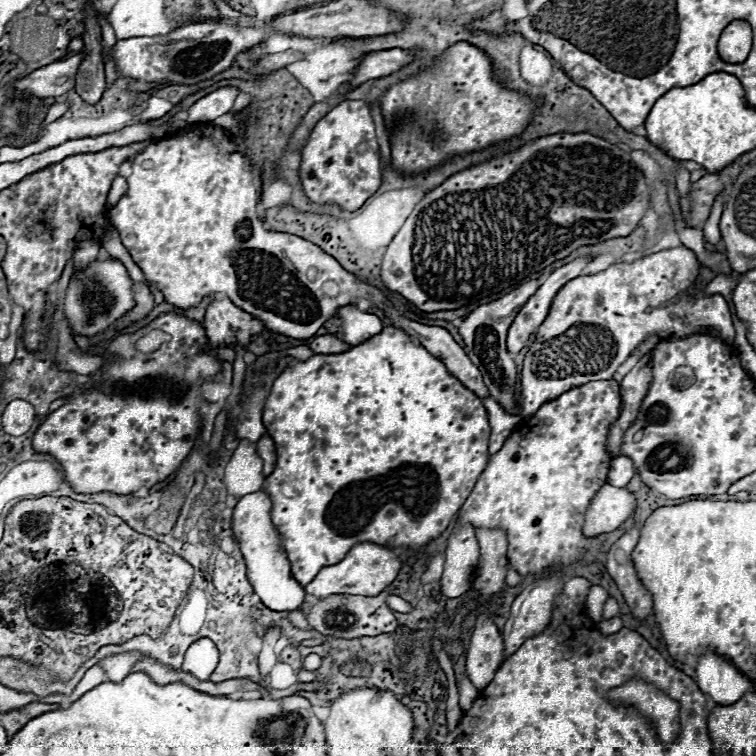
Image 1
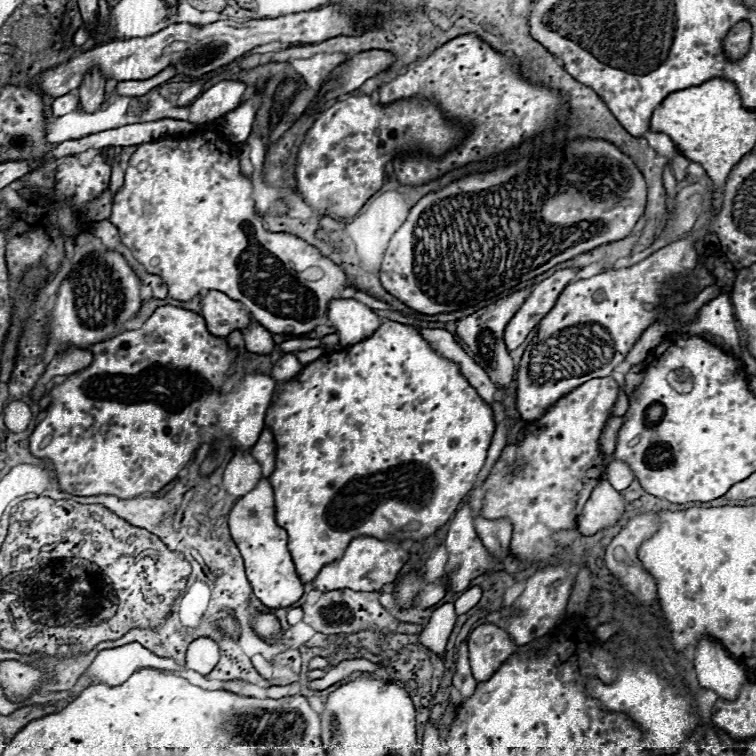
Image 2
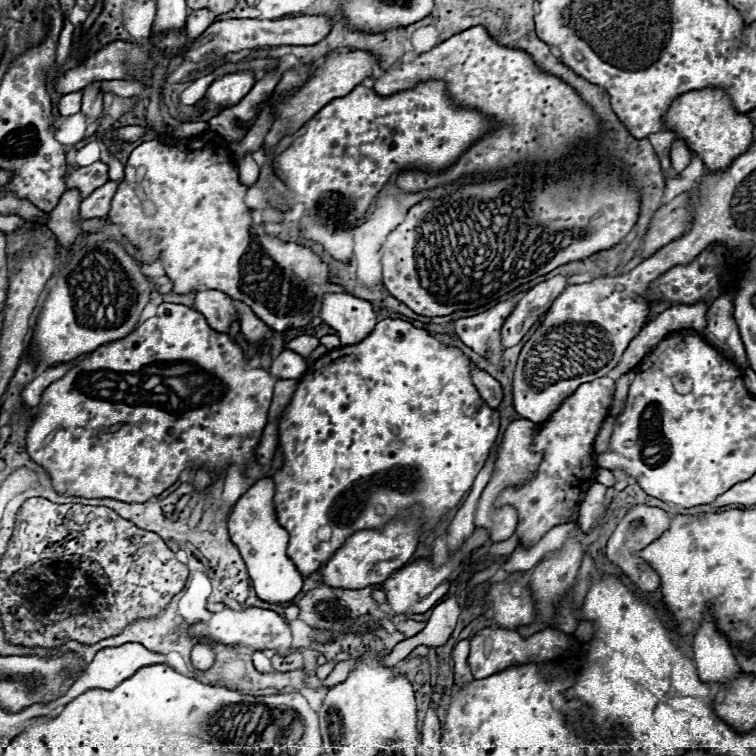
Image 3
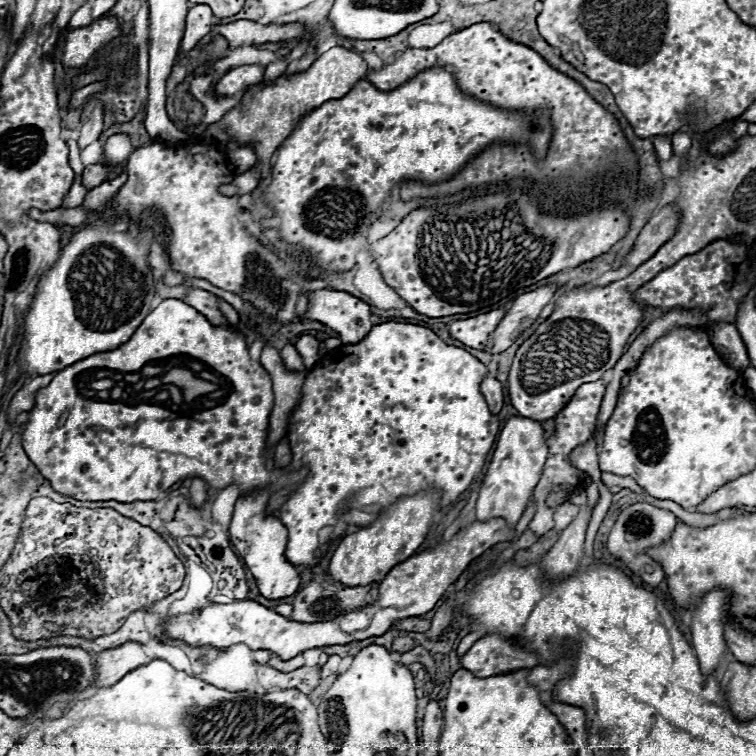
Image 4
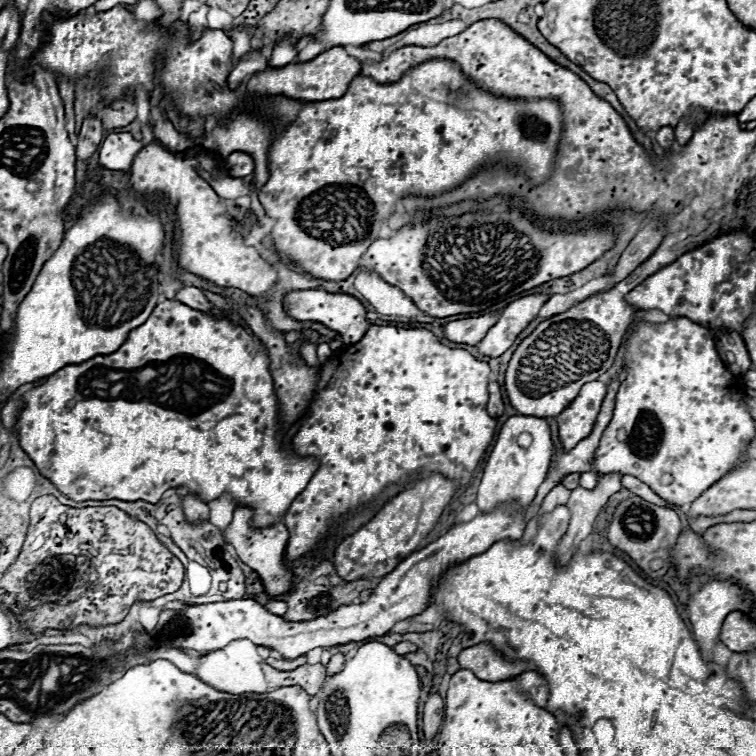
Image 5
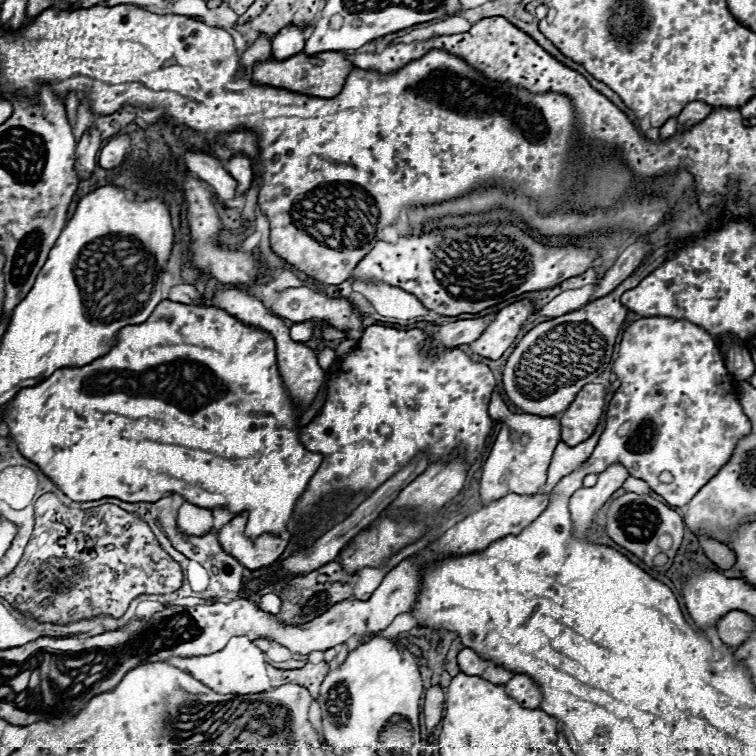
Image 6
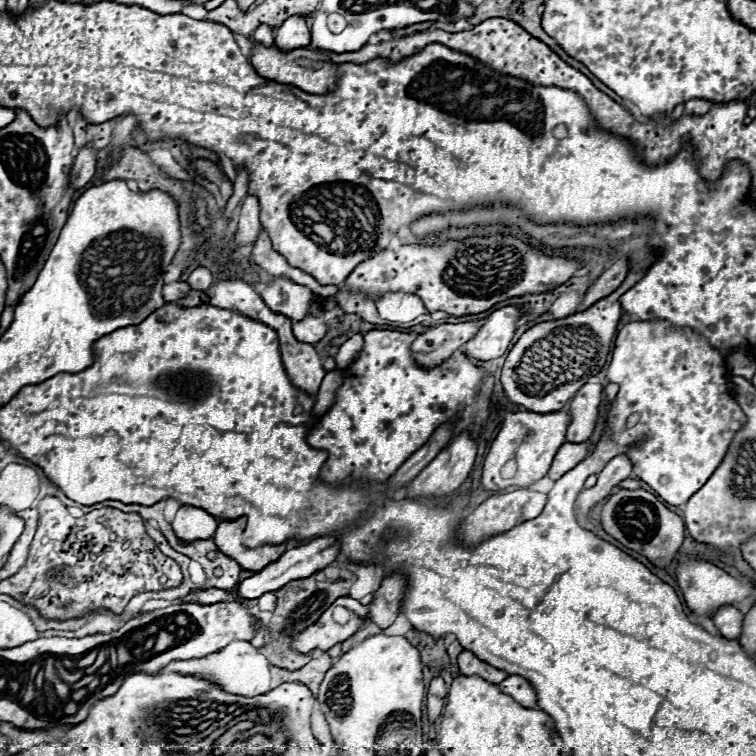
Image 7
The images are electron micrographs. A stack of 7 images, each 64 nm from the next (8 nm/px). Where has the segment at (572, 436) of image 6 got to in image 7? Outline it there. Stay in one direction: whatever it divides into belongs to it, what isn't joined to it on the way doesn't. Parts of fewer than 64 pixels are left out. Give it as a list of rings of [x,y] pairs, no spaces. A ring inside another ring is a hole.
[[[586,382],[570,402],[572,422],[566,430],[566,440],[580,444],[586,442],[594,430],[598,418],[598,406],[602,400],[602,384]]]

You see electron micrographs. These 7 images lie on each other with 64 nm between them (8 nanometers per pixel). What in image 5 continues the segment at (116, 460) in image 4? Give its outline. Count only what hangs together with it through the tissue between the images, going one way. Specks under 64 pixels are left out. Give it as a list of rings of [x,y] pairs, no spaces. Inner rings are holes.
[[[164,300],[154,308],[152,316],[142,326],[128,332],[126,342],[116,352],[106,354],[106,356],[96,356],[84,364],[64,366],[62,370],[54,372],[42,386],[36,386],[22,394],[22,410],[14,424],[14,432],[18,434],[20,448],[32,458],[32,462],[38,466],[42,476],[52,480],[52,484],[62,494],[66,494],[70,500],[76,500],[76,502],[118,498],[124,502],[144,500],[144,502],[156,504],[166,490],[184,486],[190,494],[198,494],[200,500],[206,504],[212,500],[218,500],[222,494],[230,494],[236,506],[250,506],[254,510],[252,528],[256,528],[256,530],[270,528],[276,522],[284,520],[286,510],[290,508],[292,500],[306,488],[306,482],[318,470],[320,460],[316,456],[302,458],[294,452],[292,446],[284,448],[282,440],[284,440],[286,432],[282,430],[282,424],[280,424],[280,404],[278,404],[274,380],[270,374],[270,356],[268,356],[268,350],[264,344],[260,344],[260,348],[256,350],[254,340],[256,338],[248,330],[244,330],[242,326],[236,326],[224,314],[208,314],[202,310],[194,310],[178,300]]]

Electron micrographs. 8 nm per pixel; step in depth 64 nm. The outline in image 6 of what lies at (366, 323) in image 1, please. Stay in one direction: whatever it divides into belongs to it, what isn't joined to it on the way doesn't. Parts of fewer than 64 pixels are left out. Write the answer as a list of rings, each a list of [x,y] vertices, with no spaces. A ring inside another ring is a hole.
[[[306,286],[280,290],[276,296],[276,302],[272,304],[272,310],[278,316],[288,318],[292,322],[304,322],[312,318],[324,320],[338,330],[346,330],[348,338],[354,338],[354,340],[358,340],[364,332],[360,314],[352,308],[350,302],[328,298],[326,294],[314,292]]]

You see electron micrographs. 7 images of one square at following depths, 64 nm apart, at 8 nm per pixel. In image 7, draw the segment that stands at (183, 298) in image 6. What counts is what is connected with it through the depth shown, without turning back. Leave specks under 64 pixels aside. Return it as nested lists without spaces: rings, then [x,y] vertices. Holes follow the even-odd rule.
[[[172,282],[162,288],[162,298],[166,302],[174,302],[178,298],[184,298],[188,292],[190,292],[190,286],[186,282]]]

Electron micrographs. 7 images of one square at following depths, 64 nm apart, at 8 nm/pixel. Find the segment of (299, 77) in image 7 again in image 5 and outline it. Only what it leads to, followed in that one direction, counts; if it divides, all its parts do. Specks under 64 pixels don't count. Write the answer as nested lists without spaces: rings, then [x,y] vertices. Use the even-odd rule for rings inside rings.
[[[330,48],[322,54],[318,54],[310,62],[290,62],[282,68],[266,68],[262,72],[256,72],[248,80],[248,92],[256,96],[290,96],[294,100],[304,100],[304,102],[316,102],[316,100],[332,100],[340,98],[350,80],[360,74],[360,60],[352,58],[346,54],[344,48]]]

